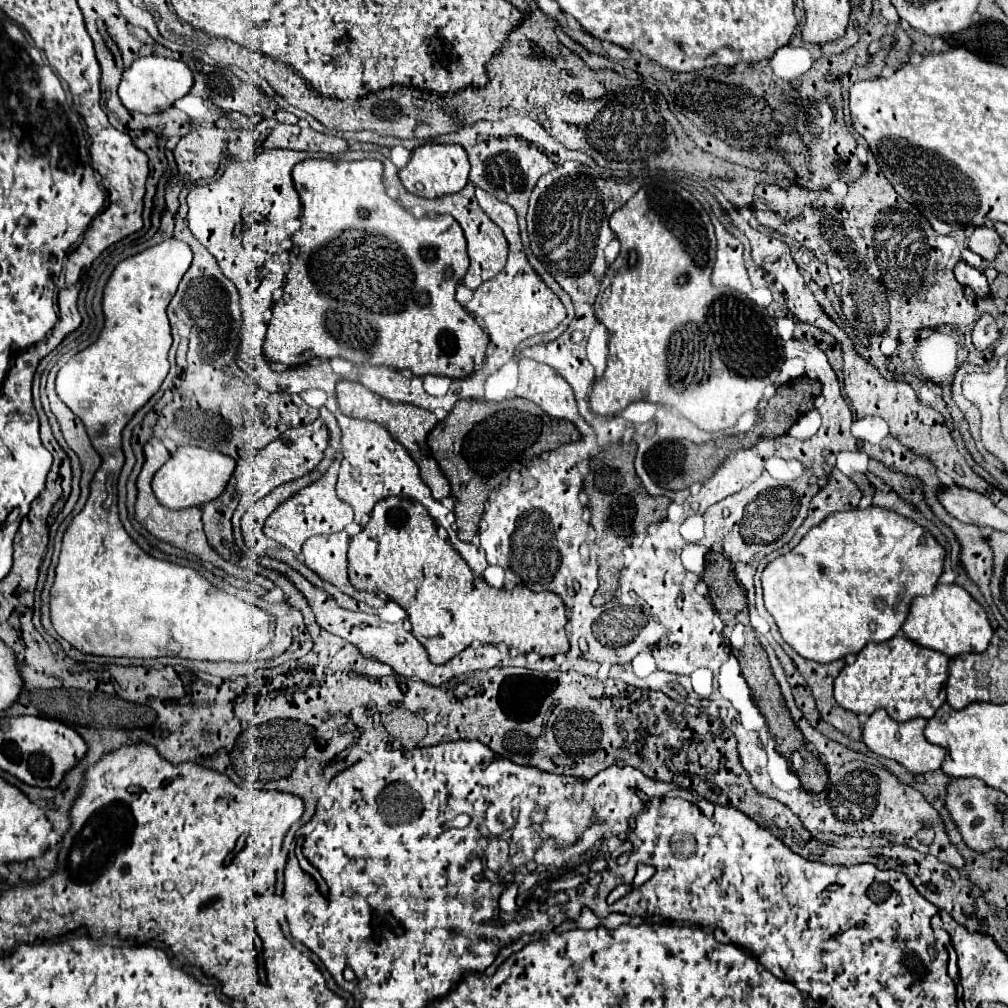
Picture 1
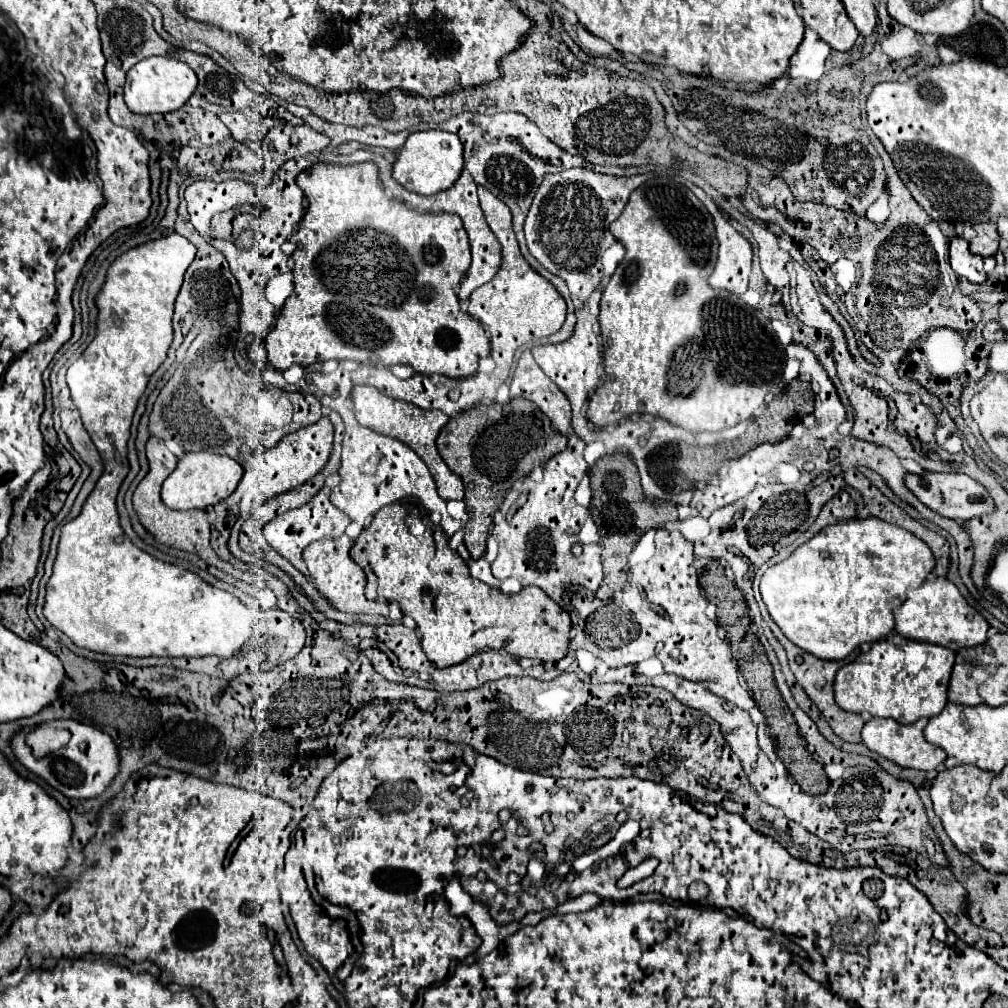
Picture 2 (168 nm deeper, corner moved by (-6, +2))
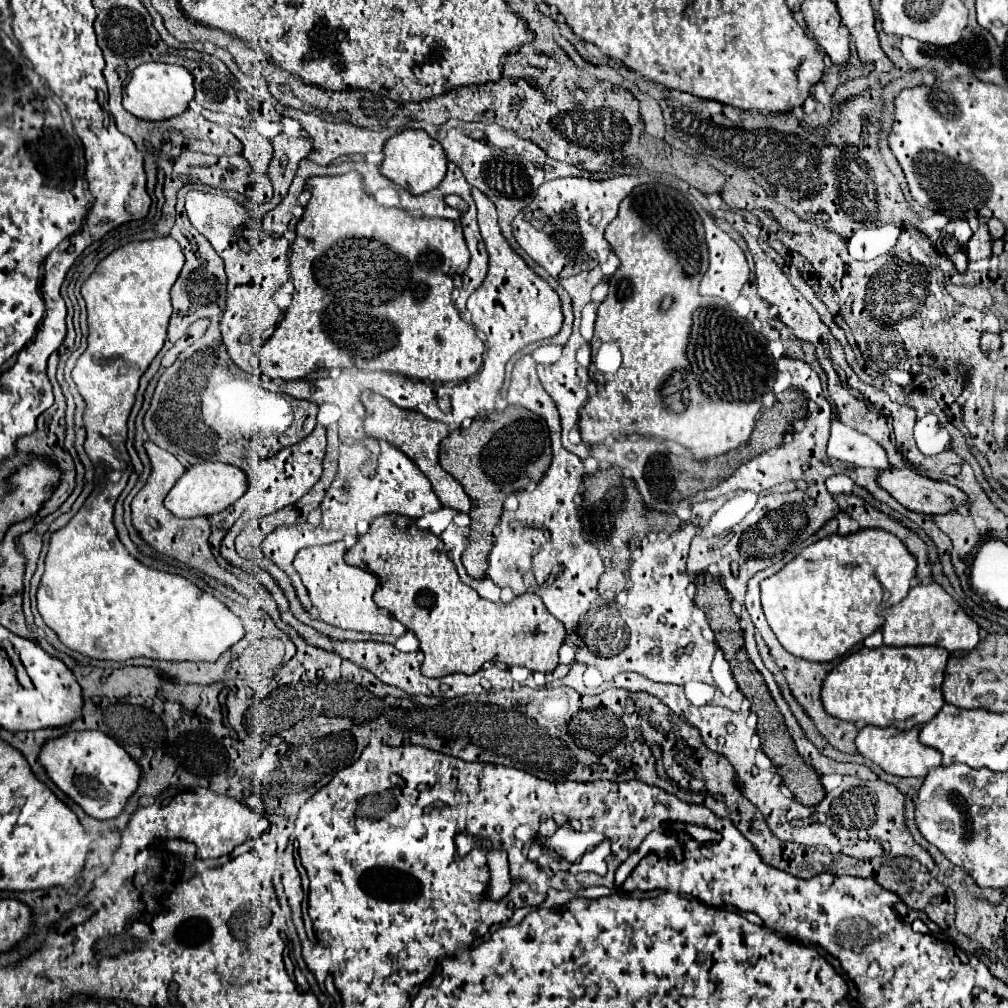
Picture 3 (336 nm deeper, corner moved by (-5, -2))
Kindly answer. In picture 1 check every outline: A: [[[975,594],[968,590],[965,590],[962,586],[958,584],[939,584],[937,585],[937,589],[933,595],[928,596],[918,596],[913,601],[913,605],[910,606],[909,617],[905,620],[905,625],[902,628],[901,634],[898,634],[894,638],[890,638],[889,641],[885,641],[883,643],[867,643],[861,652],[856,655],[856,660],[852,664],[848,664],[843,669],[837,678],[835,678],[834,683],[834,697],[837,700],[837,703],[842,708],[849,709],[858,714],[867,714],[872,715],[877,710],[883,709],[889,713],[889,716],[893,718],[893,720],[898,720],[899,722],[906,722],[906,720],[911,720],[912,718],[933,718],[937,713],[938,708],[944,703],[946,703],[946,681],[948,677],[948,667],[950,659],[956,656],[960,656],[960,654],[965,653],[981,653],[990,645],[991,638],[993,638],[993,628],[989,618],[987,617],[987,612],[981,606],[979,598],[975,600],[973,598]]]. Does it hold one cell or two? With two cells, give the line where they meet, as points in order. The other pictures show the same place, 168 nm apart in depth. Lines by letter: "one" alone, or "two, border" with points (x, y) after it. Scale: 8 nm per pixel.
A: two, border (901, 634), (921, 645), (940, 651), (950, 658)

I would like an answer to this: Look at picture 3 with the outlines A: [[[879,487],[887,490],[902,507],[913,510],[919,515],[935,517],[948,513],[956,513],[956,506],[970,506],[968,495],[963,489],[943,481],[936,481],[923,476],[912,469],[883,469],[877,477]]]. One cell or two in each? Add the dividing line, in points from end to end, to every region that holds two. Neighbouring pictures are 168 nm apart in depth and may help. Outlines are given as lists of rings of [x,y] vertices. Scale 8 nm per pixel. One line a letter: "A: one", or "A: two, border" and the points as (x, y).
A: one

